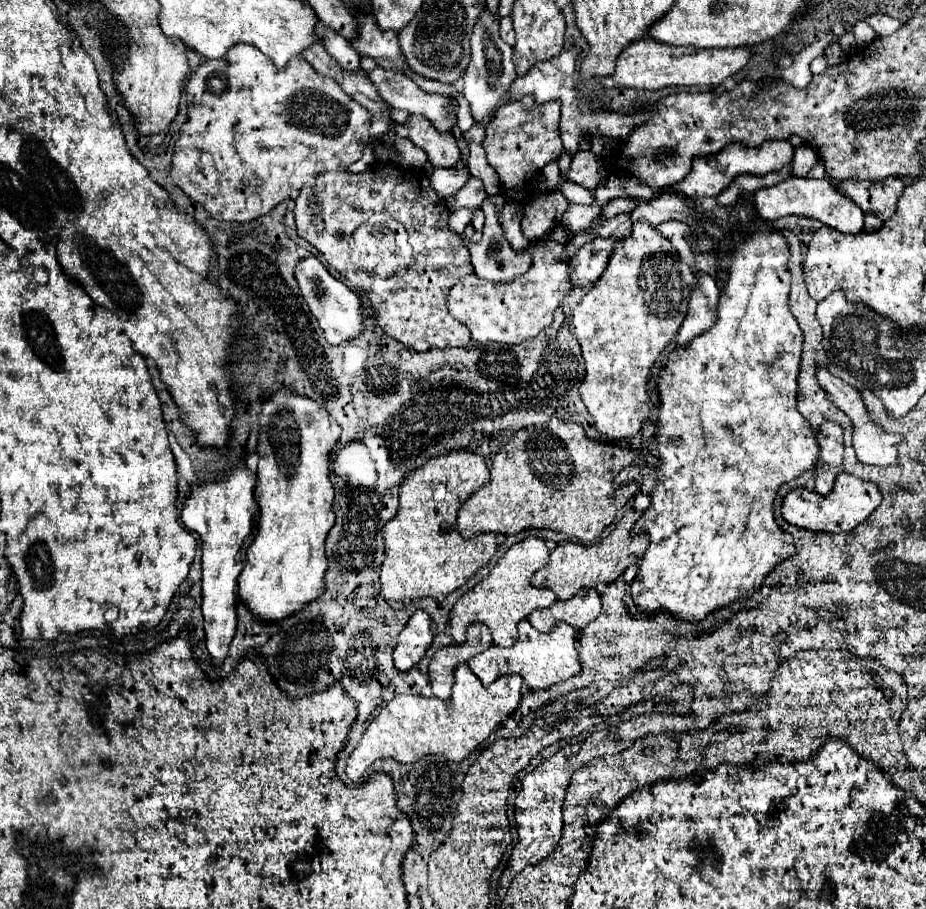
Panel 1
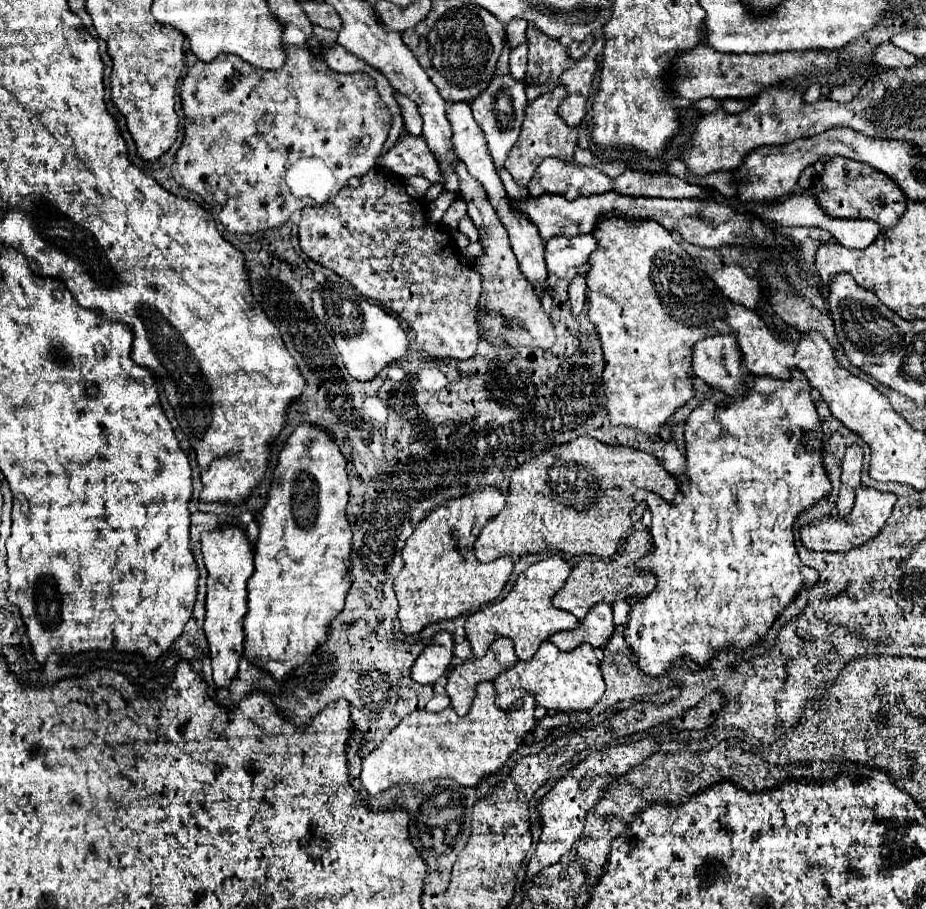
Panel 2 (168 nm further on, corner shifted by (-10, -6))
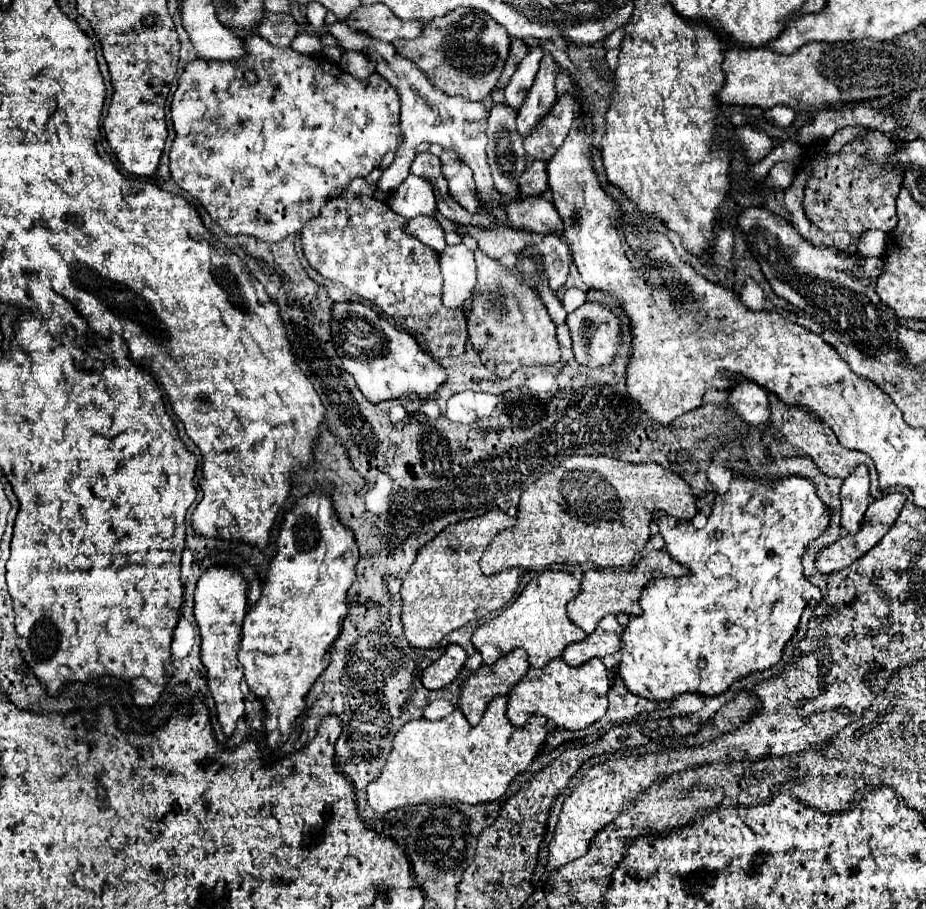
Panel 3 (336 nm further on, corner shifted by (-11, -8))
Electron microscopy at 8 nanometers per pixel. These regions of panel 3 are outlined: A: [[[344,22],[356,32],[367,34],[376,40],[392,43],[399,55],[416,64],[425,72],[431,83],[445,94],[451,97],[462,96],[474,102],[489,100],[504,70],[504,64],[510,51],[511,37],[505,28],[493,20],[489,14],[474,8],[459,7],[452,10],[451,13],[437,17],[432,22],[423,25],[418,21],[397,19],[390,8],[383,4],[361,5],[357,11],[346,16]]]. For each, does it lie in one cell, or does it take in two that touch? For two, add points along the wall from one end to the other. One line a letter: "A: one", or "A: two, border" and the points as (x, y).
A: two, border (424, 25), (420, 33), (415, 37), (397, 38), (392, 43)

